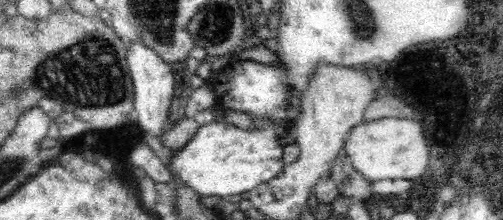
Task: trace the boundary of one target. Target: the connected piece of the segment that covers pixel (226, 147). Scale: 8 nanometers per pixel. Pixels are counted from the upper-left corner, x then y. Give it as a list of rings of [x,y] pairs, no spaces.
[[[214,121],[198,128],[194,137],[170,161],[168,172],[180,182],[190,186],[201,196],[227,198],[250,191],[261,183],[274,179],[285,167],[282,145],[278,137],[266,135],[264,129],[242,129],[224,121]]]

